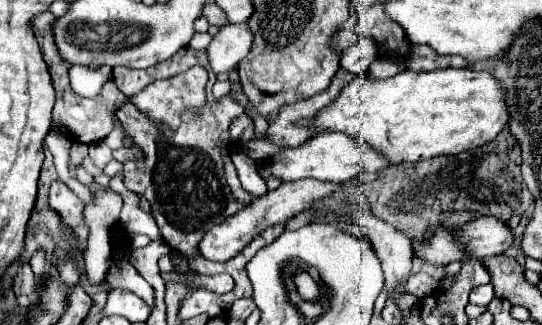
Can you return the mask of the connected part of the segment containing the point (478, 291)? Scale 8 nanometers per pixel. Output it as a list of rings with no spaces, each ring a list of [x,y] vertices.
[[[490,283],[488,285],[480,285],[480,287],[474,287],[470,291],[470,303],[472,305],[486,307],[492,301],[492,297],[494,297],[494,291],[492,291],[492,285]]]

